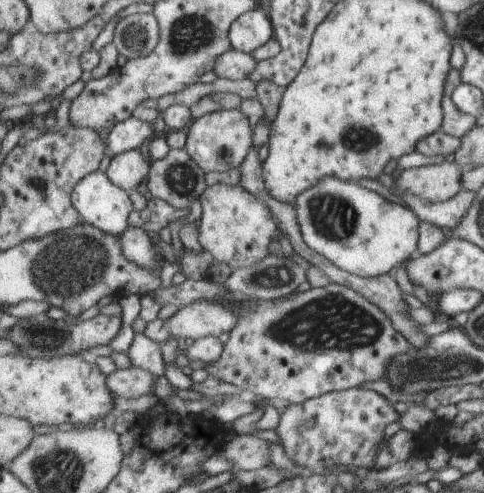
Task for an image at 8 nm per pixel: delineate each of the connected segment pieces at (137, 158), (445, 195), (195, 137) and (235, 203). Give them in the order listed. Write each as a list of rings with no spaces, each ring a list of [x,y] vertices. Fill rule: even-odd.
[[[140,148],[120,153],[112,159],[108,170],[110,178],[130,193],[138,190],[146,178],[149,180],[153,168],[153,160],[148,160]]]
[[[443,161],[402,170],[397,185],[403,193],[419,196],[430,203],[448,201],[460,193],[460,165]]]
[[[240,108],[223,110],[195,119],[189,129],[187,149],[206,172],[226,172],[245,164],[253,149],[254,136],[250,118]]]
[[[242,184],[213,185],[202,196],[201,202],[201,244],[207,253],[216,258],[216,262],[231,264],[236,270],[251,267],[273,254],[271,244],[278,242],[278,236],[283,232],[281,224],[275,219],[273,208],[246,190]]]

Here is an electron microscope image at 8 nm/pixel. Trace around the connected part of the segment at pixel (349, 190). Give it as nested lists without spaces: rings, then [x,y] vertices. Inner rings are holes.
[[[326,177],[298,196],[300,224],[306,242],[340,268],[361,277],[377,277],[402,264],[416,250],[416,212],[358,183]]]

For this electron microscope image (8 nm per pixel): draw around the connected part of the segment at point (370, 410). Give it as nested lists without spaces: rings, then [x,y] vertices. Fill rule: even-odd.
[[[360,387],[331,392],[301,405],[283,404],[281,414],[275,431],[286,455],[316,475],[328,475],[338,466],[372,468],[384,440],[384,428],[401,418],[401,413],[394,410],[394,404],[386,397]]]

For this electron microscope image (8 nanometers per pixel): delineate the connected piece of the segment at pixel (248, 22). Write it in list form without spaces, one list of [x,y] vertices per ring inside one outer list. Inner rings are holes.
[[[260,7],[243,14],[231,30],[234,49],[254,53],[276,36],[272,16]]]

